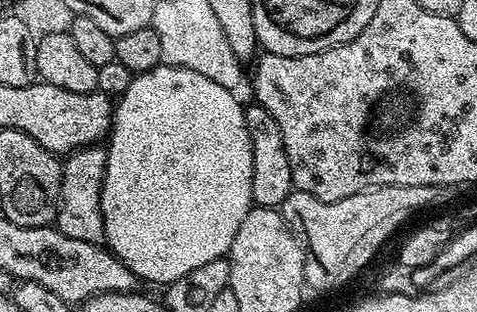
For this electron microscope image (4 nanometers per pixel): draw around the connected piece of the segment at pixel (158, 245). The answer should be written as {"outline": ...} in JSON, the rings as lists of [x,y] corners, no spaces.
{"outline":[[[159,65],[151,71],[135,74],[132,85],[117,100],[114,108],[114,122],[108,136],[106,147],[106,168],[104,169],[104,185],[100,193],[100,209],[104,221],[105,246],[119,261],[139,280],[150,283],[169,285],[180,277],[192,273],[192,269],[200,269],[200,265],[208,265],[208,261],[216,261],[229,256],[230,246],[236,232],[248,217],[254,206],[252,197],[252,145],[246,128],[246,113],[243,104],[238,104],[237,94],[233,90],[216,85],[214,81],[201,76],[190,69]]]}

